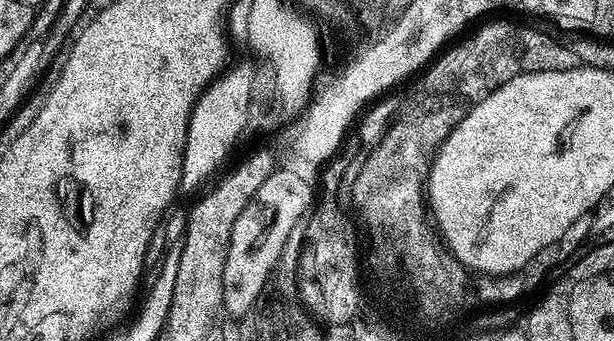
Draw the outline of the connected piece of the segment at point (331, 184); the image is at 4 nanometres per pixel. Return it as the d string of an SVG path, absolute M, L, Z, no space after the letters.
M349 134L342 150L321 170L322 197L318 207L316 205L309 214L308 232L298 264L299 300L310 315L324 325L346 321L354 311L354 247L350 231L354 221L341 211L337 195L347 165L360 149L359 139L359 134Z

